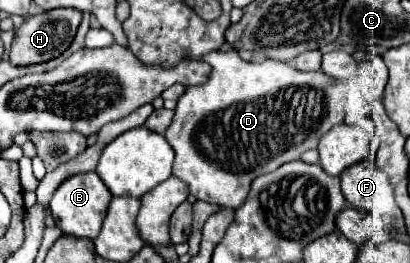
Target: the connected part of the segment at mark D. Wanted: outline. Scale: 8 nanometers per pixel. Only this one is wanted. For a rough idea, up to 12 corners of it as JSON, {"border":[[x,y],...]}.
{"border":[[209,52],[165,132],[173,176],[239,208],[341,124],[347,88]]}

